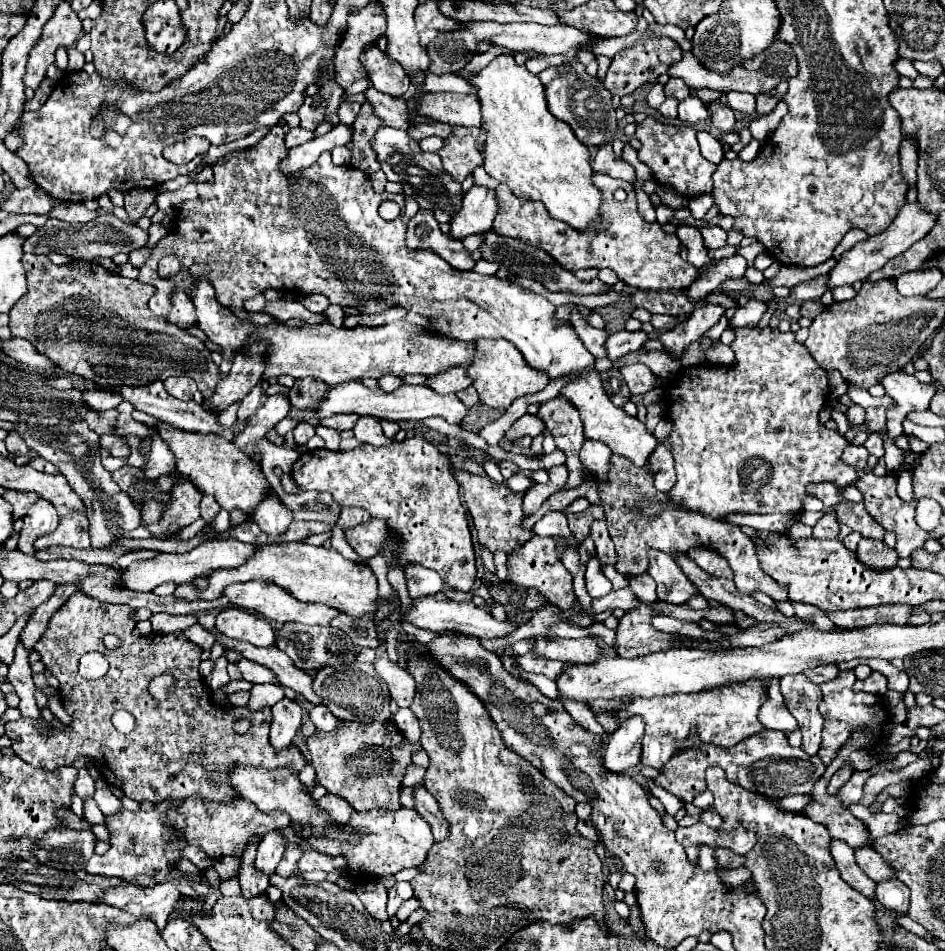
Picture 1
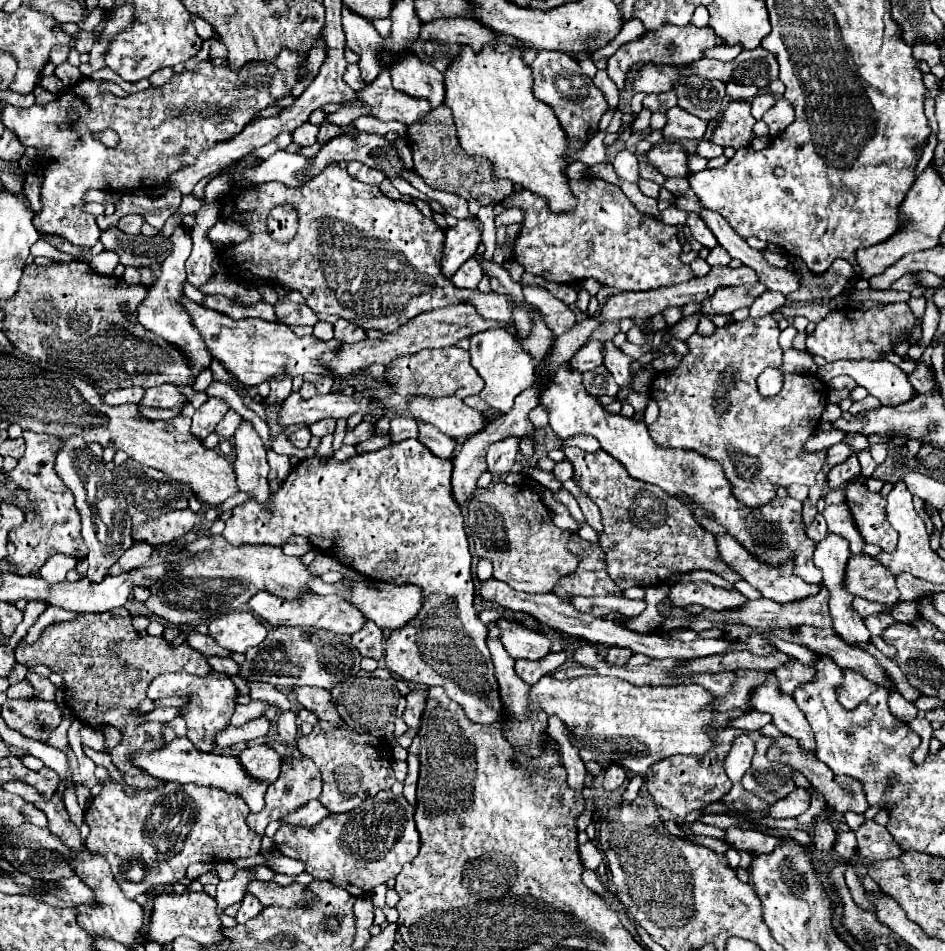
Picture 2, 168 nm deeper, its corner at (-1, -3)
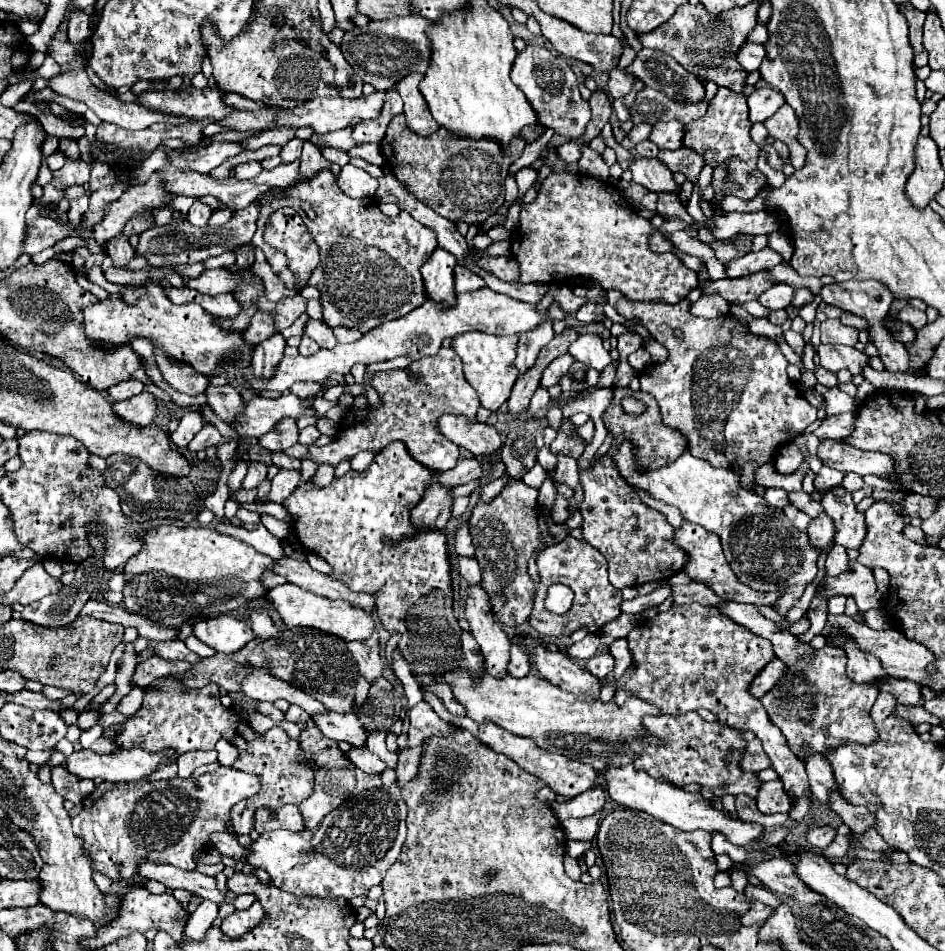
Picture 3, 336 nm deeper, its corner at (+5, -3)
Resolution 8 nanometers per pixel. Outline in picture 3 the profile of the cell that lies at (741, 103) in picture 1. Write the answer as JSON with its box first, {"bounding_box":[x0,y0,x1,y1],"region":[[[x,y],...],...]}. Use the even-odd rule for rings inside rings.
{"bounding_box":[748,87,784,123],"region":[[[760,87],[748,97],[750,107],[750,121],[762,123],[772,117],[784,105],[784,95],[772,87]]]}

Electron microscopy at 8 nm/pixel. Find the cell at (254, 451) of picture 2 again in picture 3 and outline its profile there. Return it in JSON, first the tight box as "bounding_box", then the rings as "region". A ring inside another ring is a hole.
{"bounding_box":[206,385,244,423],"region":[[[208,385],[206,395],[208,395],[208,405],[212,407],[212,411],[226,423],[232,423],[236,413],[242,411],[244,401],[232,385],[222,385],[222,387]]]}

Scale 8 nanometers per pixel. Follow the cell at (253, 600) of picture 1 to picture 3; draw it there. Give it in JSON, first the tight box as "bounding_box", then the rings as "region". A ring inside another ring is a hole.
{"bounding_box":[270,583,376,641],"region":[[[284,583],[280,587],[274,587],[270,593],[270,601],[276,605],[276,611],[280,613],[282,621],[286,627],[312,627],[312,629],[322,629],[330,635],[336,635],[344,641],[362,641],[370,639],[370,635],[376,631],[376,623],[372,613],[366,613],[358,607],[352,607],[348,601],[334,601],[326,597],[318,597],[310,591],[300,589],[298,585]]]}

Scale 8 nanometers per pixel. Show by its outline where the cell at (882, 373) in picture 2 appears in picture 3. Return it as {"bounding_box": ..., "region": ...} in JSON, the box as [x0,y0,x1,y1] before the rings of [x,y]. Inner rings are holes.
{"bounding_box":[814,343,868,375],"region":[[[820,343],[814,351],[820,357],[820,365],[834,373],[838,373],[840,369],[850,369],[852,375],[858,375],[862,373],[862,365],[868,361],[864,353],[860,353],[854,347],[846,347],[846,345]]]}

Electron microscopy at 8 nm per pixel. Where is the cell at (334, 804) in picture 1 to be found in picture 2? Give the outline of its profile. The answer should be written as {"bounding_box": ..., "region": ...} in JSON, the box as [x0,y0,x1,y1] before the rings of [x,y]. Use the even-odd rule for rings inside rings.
{"bounding_box":[284,801,330,827],"region":[[[310,801],[306,805],[302,805],[298,811],[294,811],[292,815],[284,817],[284,823],[292,823],[292,825],[304,825],[304,827],[314,827],[318,825],[322,819],[326,819],[330,813],[328,809],[318,801]]]}

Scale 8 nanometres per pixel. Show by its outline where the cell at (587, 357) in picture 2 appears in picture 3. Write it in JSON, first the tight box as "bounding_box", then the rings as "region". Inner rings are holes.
{"bounding_box":[540,353,574,387],"region":[[[566,353],[566,355],[562,355],[562,359],[554,359],[554,363],[550,363],[548,367],[546,367],[546,371],[542,373],[542,383],[540,383],[540,387],[552,387],[552,385],[556,385],[558,381],[560,381],[560,377],[570,369],[570,363],[572,363],[574,359]]]}

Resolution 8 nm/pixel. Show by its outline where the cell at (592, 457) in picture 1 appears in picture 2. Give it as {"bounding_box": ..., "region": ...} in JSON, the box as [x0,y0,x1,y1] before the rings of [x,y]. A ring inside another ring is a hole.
{"bounding_box":[564,437,600,453],"region":[[[570,437],[564,441],[564,445],[574,445],[574,447],[588,451],[588,453],[594,453],[596,449],[600,449],[600,443],[594,437]]]}

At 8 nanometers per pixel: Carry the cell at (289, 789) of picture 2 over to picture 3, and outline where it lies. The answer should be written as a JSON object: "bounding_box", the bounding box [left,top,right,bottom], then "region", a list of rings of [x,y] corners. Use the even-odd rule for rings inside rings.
{"bounding_box":[116,681,314,835],"region":[[[166,681],[162,689],[146,691],[144,703],[140,711],[124,721],[120,735],[116,735],[118,747],[140,747],[150,753],[158,753],[164,749],[172,749],[176,755],[194,749],[214,749],[218,739],[226,739],[232,743],[240,757],[234,761],[234,769],[246,771],[250,775],[260,777],[260,789],[254,797],[242,799],[230,811],[230,829],[236,835],[250,833],[254,827],[254,811],[258,807],[282,807],[282,805],[298,805],[312,793],[314,773],[306,763],[298,763],[298,741],[290,739],[282,727],[272,727],[266,733],[254,733],[246,719],[242,719],[234,709],[226,709],[220,703],[218,685],[210,683],[200,689],[184,691],[178,681]],[[212,685],[212,687],[210,687]],[[272,749],[282,749],[272,759]]]}

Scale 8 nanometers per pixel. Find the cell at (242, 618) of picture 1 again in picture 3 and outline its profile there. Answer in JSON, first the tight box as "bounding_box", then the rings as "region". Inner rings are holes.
{"bounding_box":[192,615,254,653],"region":[[[232,615],[202,619],[192,625],[192,633],[202,643],[206,643],[208,647],[212,647],[220,653],[240,651],[250,639],[254,639],[250,625],[240,619],[234,619]]]}

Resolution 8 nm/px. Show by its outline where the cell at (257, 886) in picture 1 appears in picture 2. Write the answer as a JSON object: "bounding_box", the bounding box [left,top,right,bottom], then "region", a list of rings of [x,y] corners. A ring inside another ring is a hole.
{"bounding_box":[236,893,264,923],"region":[[[246,893],[244,899],[242,899],[242,907],[240,907],[240,911],[236,913],[236,921],[238,921],[238,923],[246,923],[248,919],[256,917],[262,909],[264,909],[264,905],[262,905],[254,895]]]}

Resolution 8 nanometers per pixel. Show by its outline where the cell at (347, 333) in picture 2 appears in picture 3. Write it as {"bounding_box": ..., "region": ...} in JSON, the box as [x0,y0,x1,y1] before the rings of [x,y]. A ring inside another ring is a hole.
{"bounding_box":[304,319,336,349],"region":[[[308,319],[306,327],[304,327],[304,335],[308,335],[310,339],[314,339],[322,349],[332,349],[336,345],[332,329],[326,323],[322,323],[322,321]]]}

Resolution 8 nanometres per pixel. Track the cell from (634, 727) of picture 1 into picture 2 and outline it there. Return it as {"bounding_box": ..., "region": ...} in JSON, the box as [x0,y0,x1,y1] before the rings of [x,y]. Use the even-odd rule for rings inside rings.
{"bounding_box":[604,763,626,791],"region":[[[612,763],[612,767],[604,769],[604,789],[608,789],[608,791],[618,789],[624,781],[626,781],[626,771],[624,771],[624,767],[616,767],[616,765]]]}

